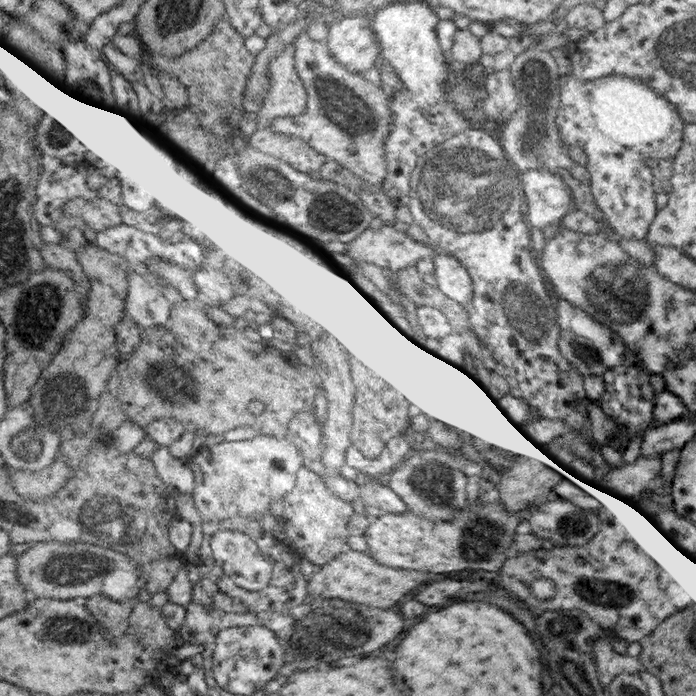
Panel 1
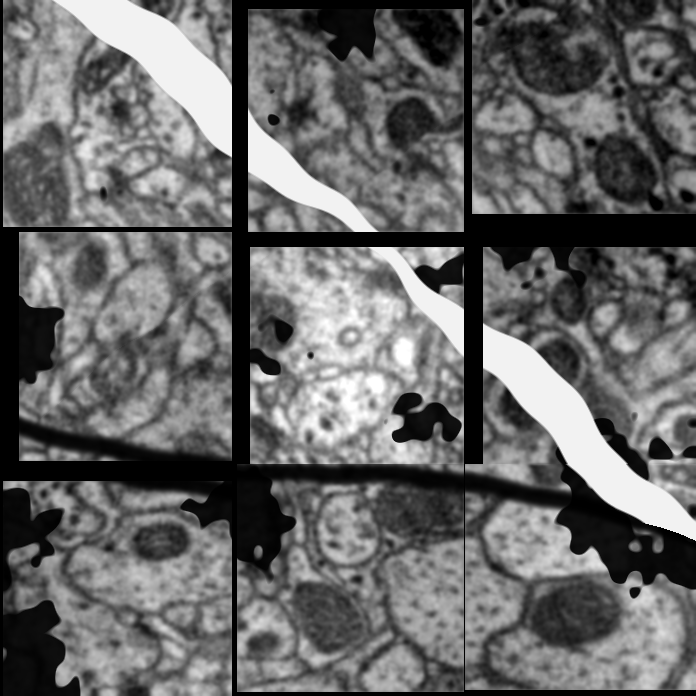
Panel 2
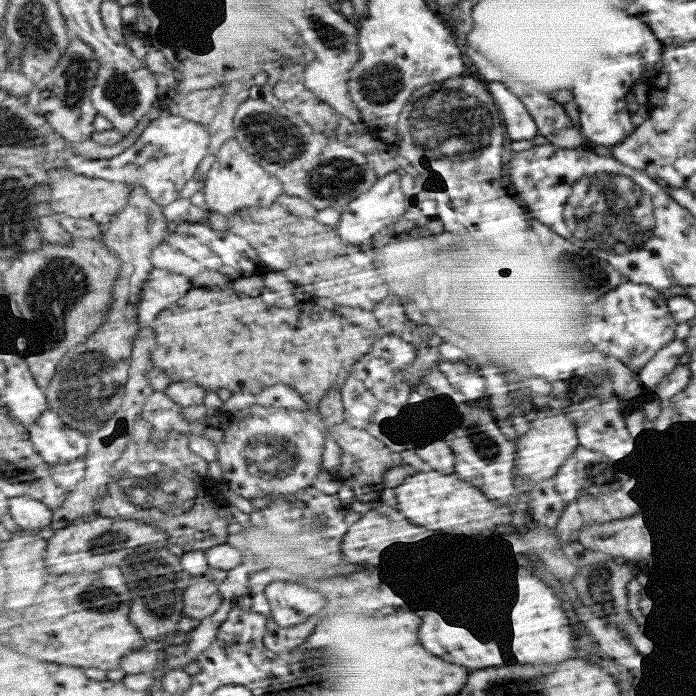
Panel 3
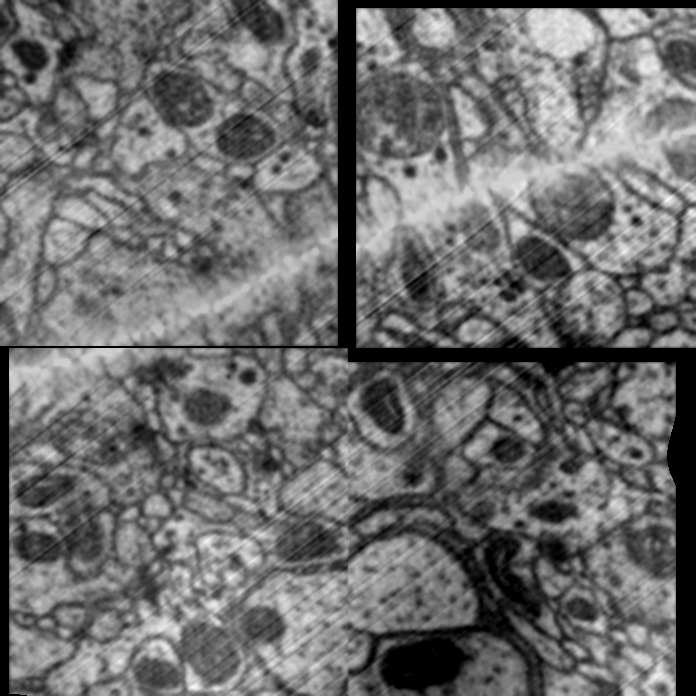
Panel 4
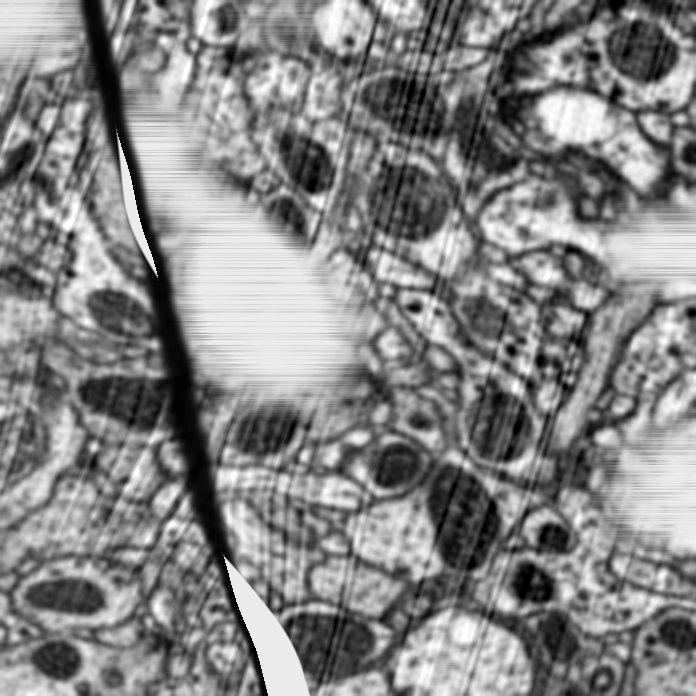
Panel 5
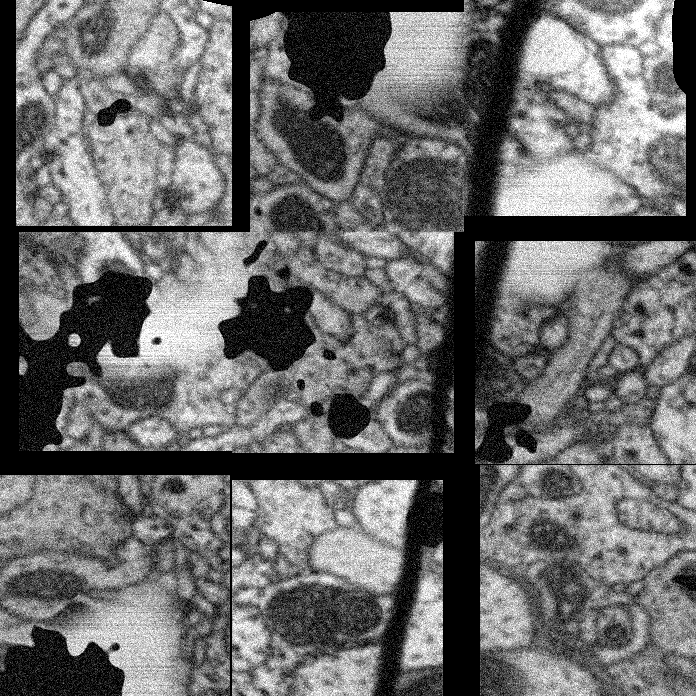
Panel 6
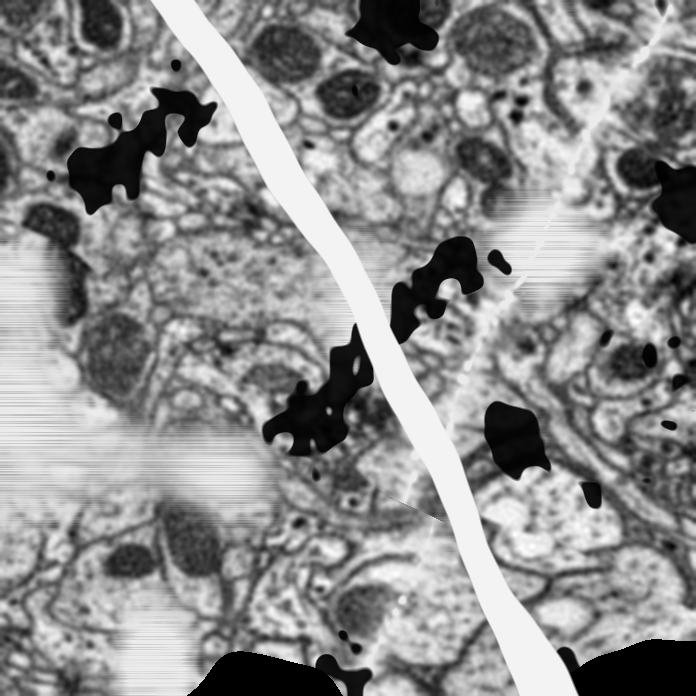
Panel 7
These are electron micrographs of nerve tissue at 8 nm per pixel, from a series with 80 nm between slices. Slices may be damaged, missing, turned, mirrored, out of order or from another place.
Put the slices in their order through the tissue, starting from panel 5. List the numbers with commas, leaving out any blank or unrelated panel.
5, 6, 2, 1, 4, 3, 7

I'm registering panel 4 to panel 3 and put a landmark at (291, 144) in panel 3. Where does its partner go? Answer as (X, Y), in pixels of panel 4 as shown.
(195, 103)

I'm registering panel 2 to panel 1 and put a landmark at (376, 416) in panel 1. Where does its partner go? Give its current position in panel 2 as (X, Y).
(495, 306)

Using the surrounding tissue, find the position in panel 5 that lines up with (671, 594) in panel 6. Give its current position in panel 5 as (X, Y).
(654, 647)

